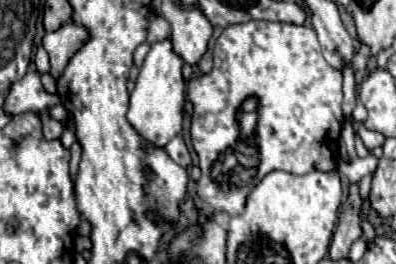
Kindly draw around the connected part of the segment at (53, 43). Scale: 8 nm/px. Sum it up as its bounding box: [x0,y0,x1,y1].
[43,21,87,79]

